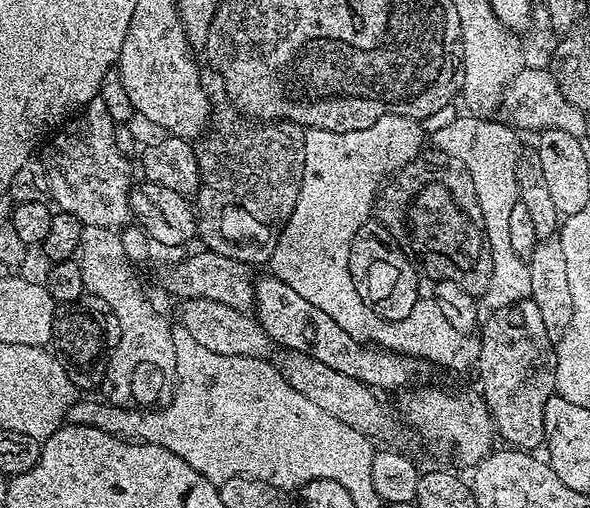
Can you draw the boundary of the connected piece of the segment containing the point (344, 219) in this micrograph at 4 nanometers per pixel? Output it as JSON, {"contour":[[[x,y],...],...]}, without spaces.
{"contour":[[[389,113],[369,128],[355,132],[308,129],[304,140],[303,185],[295,212],[291,212],[291,220],[287,220],[277,241],[271,274],[295,288],[295,292],[299,292],[303,300],[315,304],[315,308],[323,308],[323,312],[356,342],[398,354],[411,354],[418,360],[434,362],[449,370],[472,371],[479,360],[480,337],[451,328],[435,304],[411,308],[411,316],[398,322],[378,318],[367,304],[363,304],[349,271],[349,249],[355,232],[370,221],[383,178],[395,174],[422,153],[425,146],[422,126],[416,118]]]}

